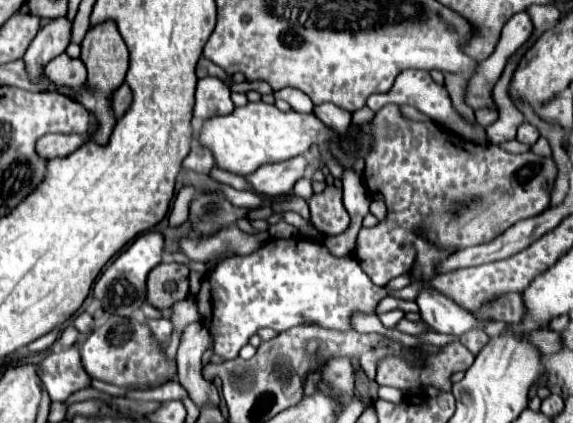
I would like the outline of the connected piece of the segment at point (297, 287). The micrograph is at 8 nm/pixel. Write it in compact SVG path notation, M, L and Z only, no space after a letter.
M290 237L290 239L270 239L262 249L246 257L230 257L222 261L202 283L202 291L198 295L198 307L204 317L204 325L214 333L214 353L222 359L236 359L240 347L248 343L248 339L260 329L270 327L274 331L288 331L290 327L312 321L326 329L348 331L350 315L354 311L374 313L374 307L380 299L386 297L386 289L378 287L370 281L370 277L360 269L358 261L352 257L334 257L320 243L306 241L306 237Z

